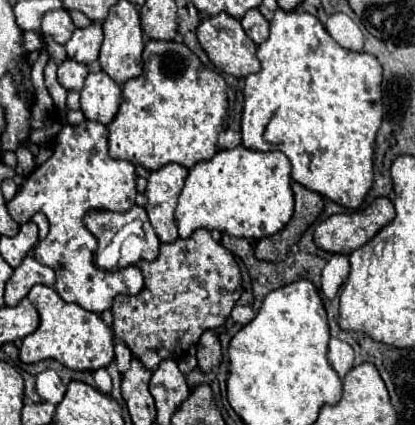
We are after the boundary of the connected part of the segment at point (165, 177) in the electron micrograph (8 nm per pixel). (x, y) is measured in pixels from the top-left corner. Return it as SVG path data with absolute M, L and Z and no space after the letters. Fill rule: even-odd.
M180 164L162 166L148 176L148 186L144 192L148 198L146 212L160 242L174 242L178 238L174 208L184 186L184 176L188 176L188 170L184 174L184 166Z

